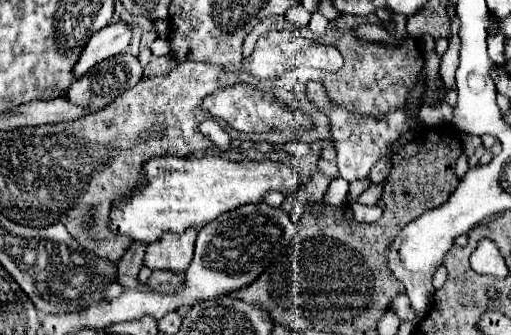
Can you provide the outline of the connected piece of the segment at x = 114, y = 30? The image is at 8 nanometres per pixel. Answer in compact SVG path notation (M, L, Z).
M109 23L103 31L95 33L87 47L83 47L77 63L75 63L75 77L79 79L87 73L93 65L101 63L107 57L119 55L131 41L131 29L127 23Z

